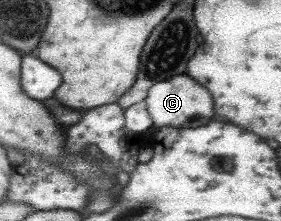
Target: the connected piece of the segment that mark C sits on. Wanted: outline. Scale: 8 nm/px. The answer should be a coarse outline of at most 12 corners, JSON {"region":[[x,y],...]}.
{"region":[[184,74],[154,83],[143,101],[154,128],[210,123],[210,93]]}

